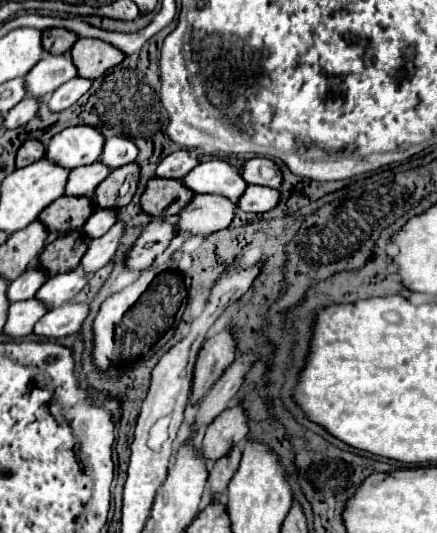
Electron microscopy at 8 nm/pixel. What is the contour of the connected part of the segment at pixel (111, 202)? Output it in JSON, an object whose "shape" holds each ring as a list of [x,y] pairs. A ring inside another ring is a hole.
{"shape":[[[129,163],[129,165],[123,165],[121,169],[111,171],[91,195],[93,207],[95,209],[125,207],[137,189],[137,181],[139,181],[139,167],[135,167],[135,163]]]}

